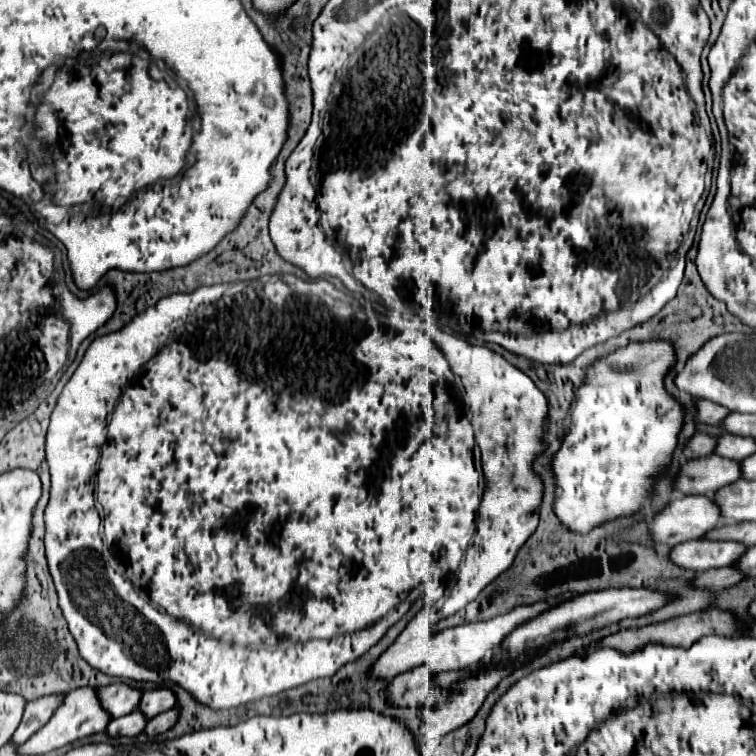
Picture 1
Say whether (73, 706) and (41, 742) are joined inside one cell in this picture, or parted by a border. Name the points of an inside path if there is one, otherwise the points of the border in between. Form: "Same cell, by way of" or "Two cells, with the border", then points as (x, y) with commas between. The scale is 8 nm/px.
Same cell, by way of (55, 723)

